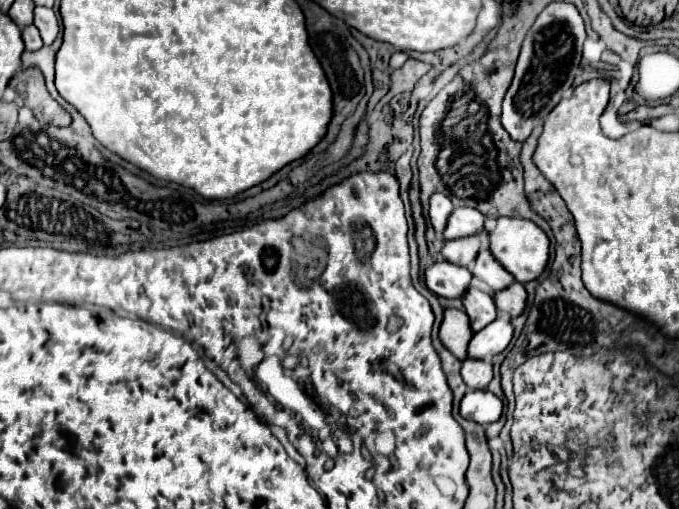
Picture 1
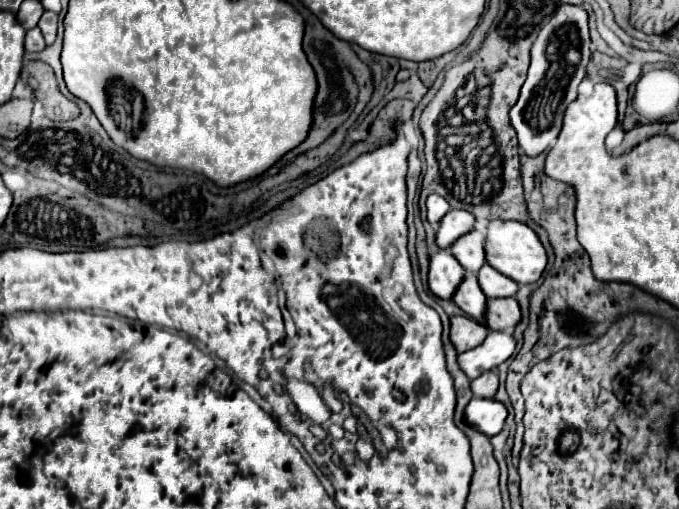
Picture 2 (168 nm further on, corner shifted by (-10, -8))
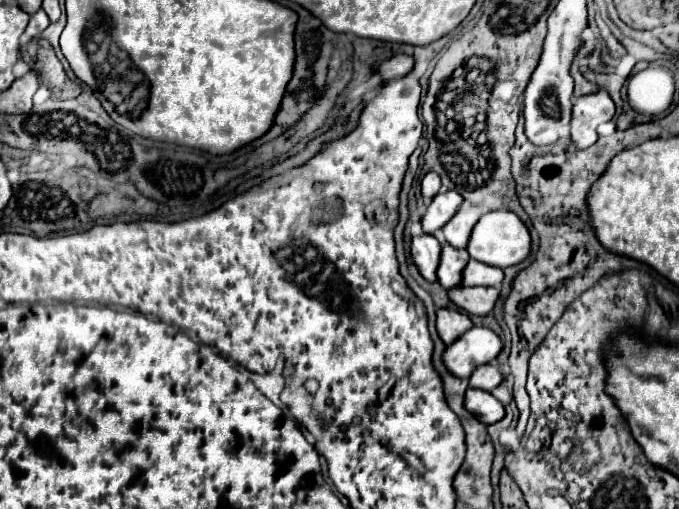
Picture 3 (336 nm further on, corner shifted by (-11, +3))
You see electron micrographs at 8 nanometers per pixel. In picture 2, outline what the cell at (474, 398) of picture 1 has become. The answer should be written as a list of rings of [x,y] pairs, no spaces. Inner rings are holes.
[[[473,398],[465,408],[465,416],[467,416],[467,422],[475,430],[479,430],[487,436],[495,436],[501,432],[503,424],[505,424],[507,408],[497,400]]]

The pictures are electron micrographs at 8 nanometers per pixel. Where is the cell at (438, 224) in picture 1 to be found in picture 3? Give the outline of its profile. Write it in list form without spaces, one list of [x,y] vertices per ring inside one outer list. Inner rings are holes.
[[[428,173],[422,179],[422,197],[430,201],[438,191],[440,191],[440,177],[436,173]]]

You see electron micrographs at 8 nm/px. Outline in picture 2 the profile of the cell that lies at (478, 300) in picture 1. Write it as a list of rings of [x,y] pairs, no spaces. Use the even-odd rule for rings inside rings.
[[[467,272],[461,280],[461,284],[457,286],[453,298],[451,298],[465,314],[469,314],[473,320],[483,322],[483,304],[485,304],[485,296],[477,284],[477,274]]]

